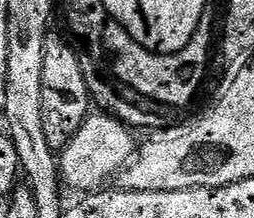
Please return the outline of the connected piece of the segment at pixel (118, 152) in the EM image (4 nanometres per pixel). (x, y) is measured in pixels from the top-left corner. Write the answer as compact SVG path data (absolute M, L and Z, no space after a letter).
M102 112L92 113L70 142L58 155L58 172L62 185L68 190L95 192L104 185L106 178L114 179L136 153L136 143L131 143L132 131L116 117Z

